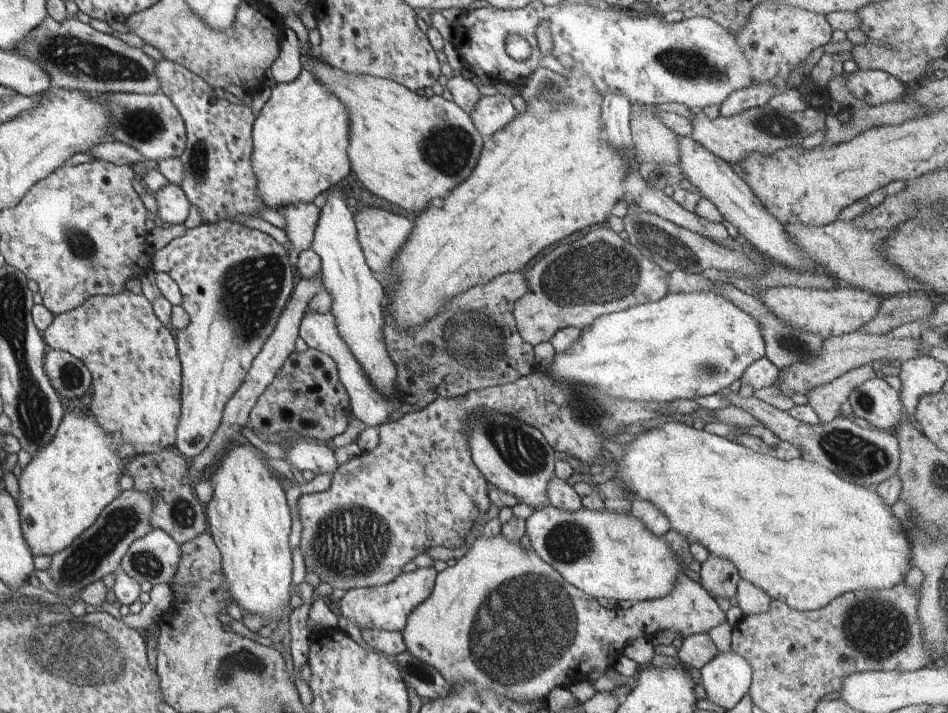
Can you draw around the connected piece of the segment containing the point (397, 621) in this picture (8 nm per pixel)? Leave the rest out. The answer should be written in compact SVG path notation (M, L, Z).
M440 566L418 568L416 571L400 573L392 582L377 587L350 589L340 599L340 614L346 620L354 622L358 628L402 631L408 615L422 604L432 592Z

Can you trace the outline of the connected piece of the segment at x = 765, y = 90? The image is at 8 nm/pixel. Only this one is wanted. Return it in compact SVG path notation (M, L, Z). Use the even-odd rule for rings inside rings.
M764 83L735 90L721 102L721 114L732 116L749 108L767 106L768 101L774 96L773 88L774 85Z

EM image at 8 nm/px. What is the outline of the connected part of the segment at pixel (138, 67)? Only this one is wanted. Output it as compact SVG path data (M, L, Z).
M69 15L61 21L55 21L48 16L24 38L24 42L17 46L14 53L36 60L37 64L52 76L52 86L61 89L78 89L95 94L132 92L139 95L153 95L161 88L156 73L156 61L144 54L142 49L130 47L120 38L96 31L91 25Z

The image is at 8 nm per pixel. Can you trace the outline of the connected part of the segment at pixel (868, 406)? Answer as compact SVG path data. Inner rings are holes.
M873 377L857 386L849 396L855 416L868 420L870 426L893 432L901 418L899 392L883 378Z

